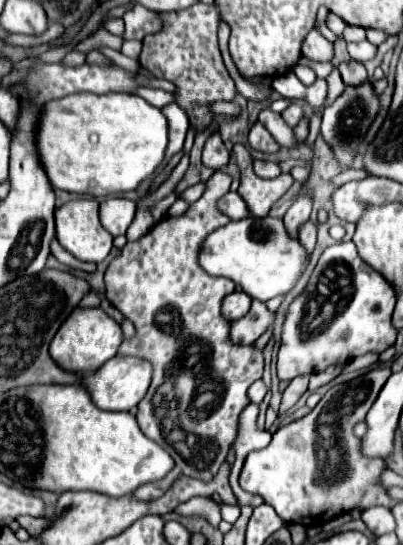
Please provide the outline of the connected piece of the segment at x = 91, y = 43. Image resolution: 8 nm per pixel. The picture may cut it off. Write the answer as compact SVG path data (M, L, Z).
M100 27L90 37L86 37L84 41L80 41L74 49L80 51L80 53L90 53L92 49L100 49L100 47L110 47L110 49L118 51L122 47L122 39Z

